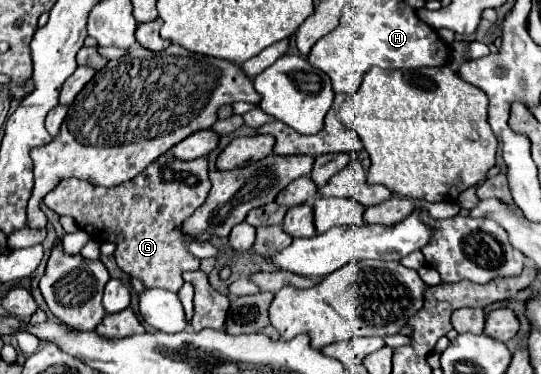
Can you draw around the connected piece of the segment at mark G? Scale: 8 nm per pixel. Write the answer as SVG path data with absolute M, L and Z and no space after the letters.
M170 152L154 160L142 174L120 186L104 188L86 180L62 180L46 194L44 204L58 216L72 216L80 230L98 242L114 242L114 258L118 266L144 282L148 288L164 288L178 292L182 288L182 272L198 270L200 260L186 248L186 232L182 224L206 200L210 192L208 160L178 160Z

